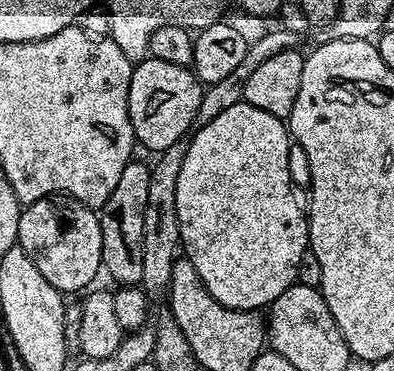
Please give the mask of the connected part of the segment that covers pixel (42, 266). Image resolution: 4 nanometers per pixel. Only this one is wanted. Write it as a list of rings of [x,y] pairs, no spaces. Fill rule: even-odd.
[[[47,199],[25,206],[18,220],[17,248],[30,256],[32,263],[36,263],[40,270],[40,275],[44,275],[44,279],[48,279],[48,283],[52,283],[52,287],[56,287],[63,295],[81,294],[89,290],[95,284],[94,276],[103,272],[104,235],[100,231],[98,213],[73,199]]]

